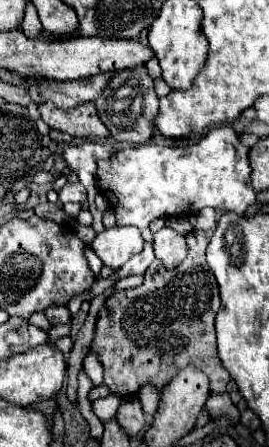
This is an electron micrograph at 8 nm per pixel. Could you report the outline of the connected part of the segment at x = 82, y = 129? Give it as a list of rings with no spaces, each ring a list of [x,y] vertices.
[[[42,102],[38,110],[42,120],[50,128],[68,132],[74,138],[108,138],[110,136],[108,128],[104,128],[104,124],[96,114],[94,102],[80,104],[74,110],[60,110],[52,102]]]

